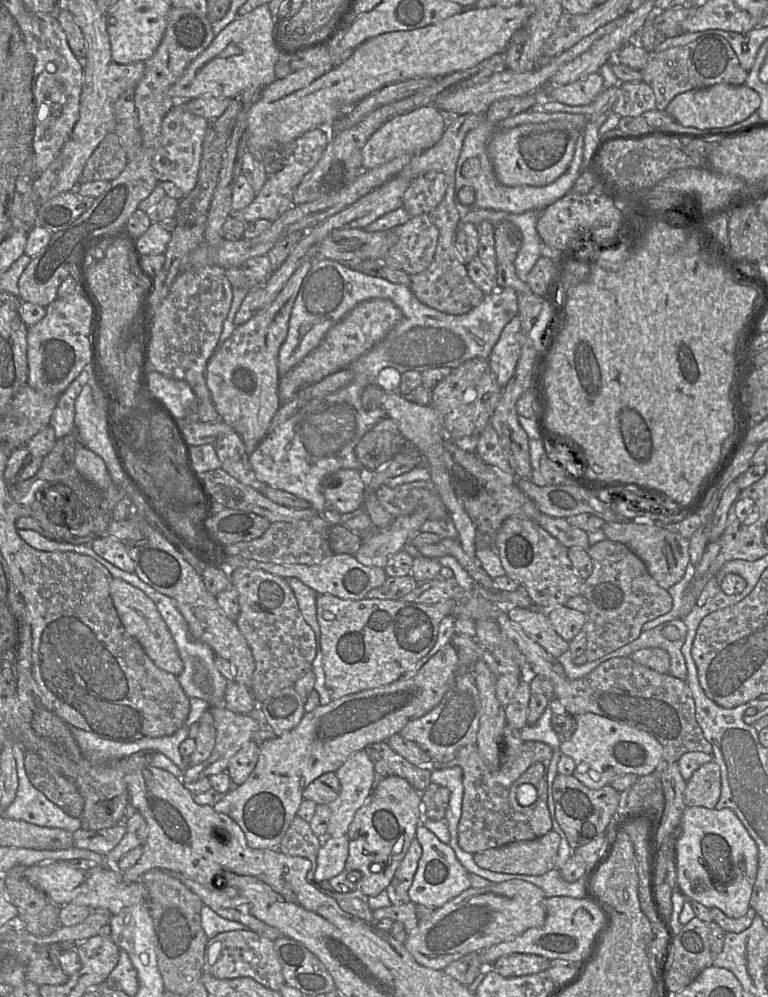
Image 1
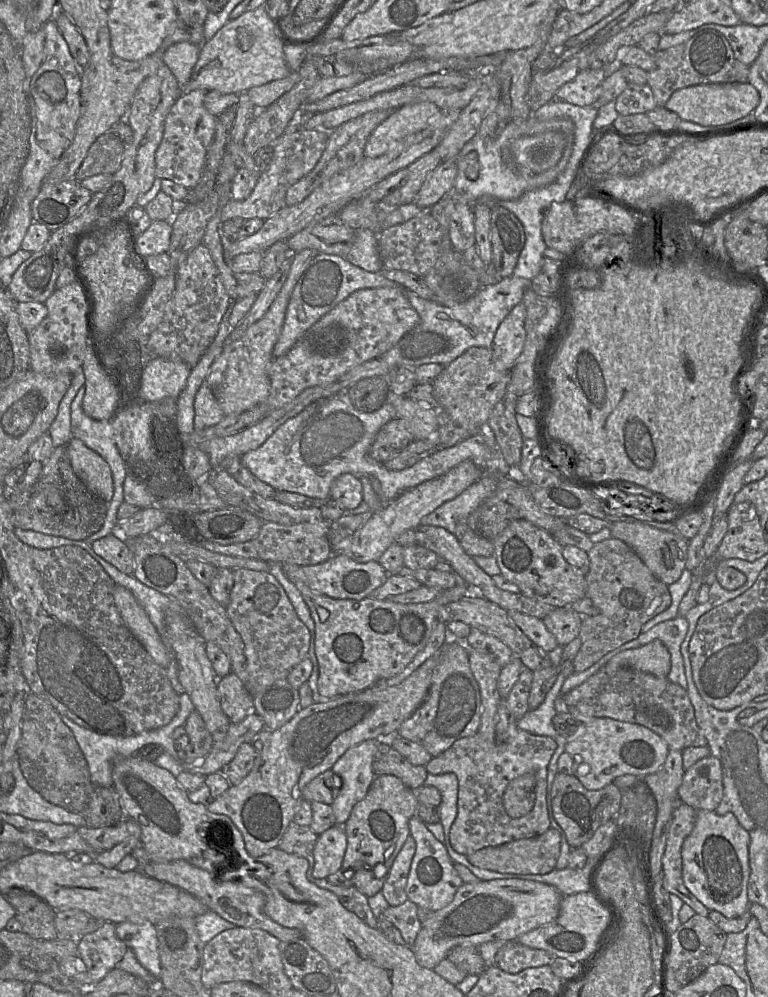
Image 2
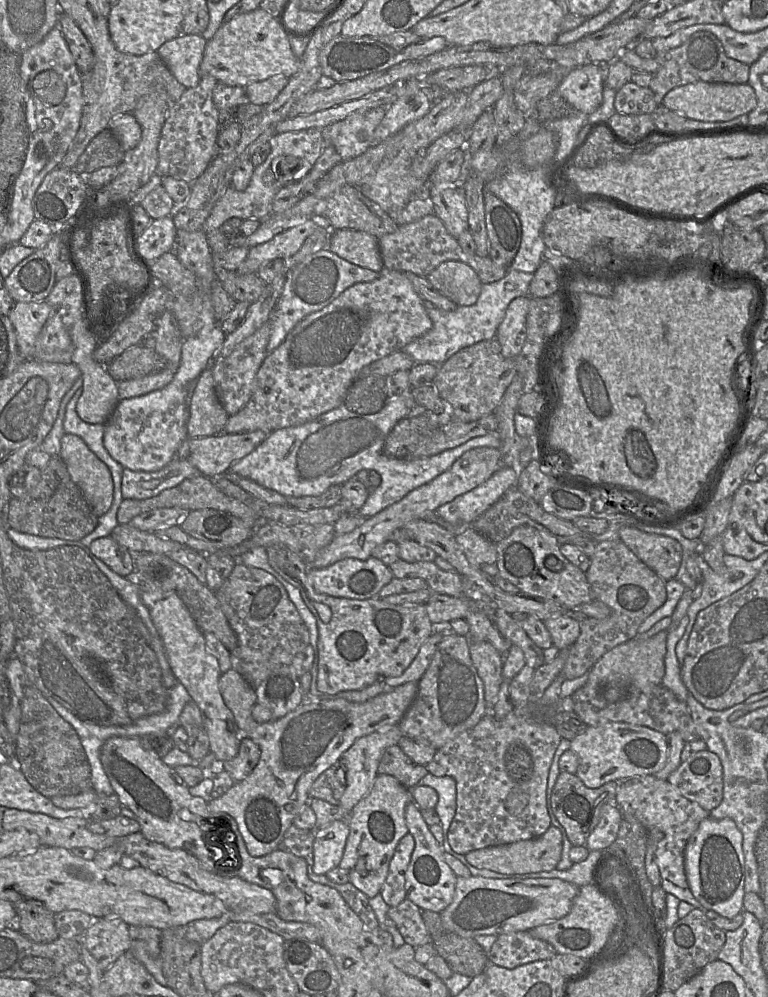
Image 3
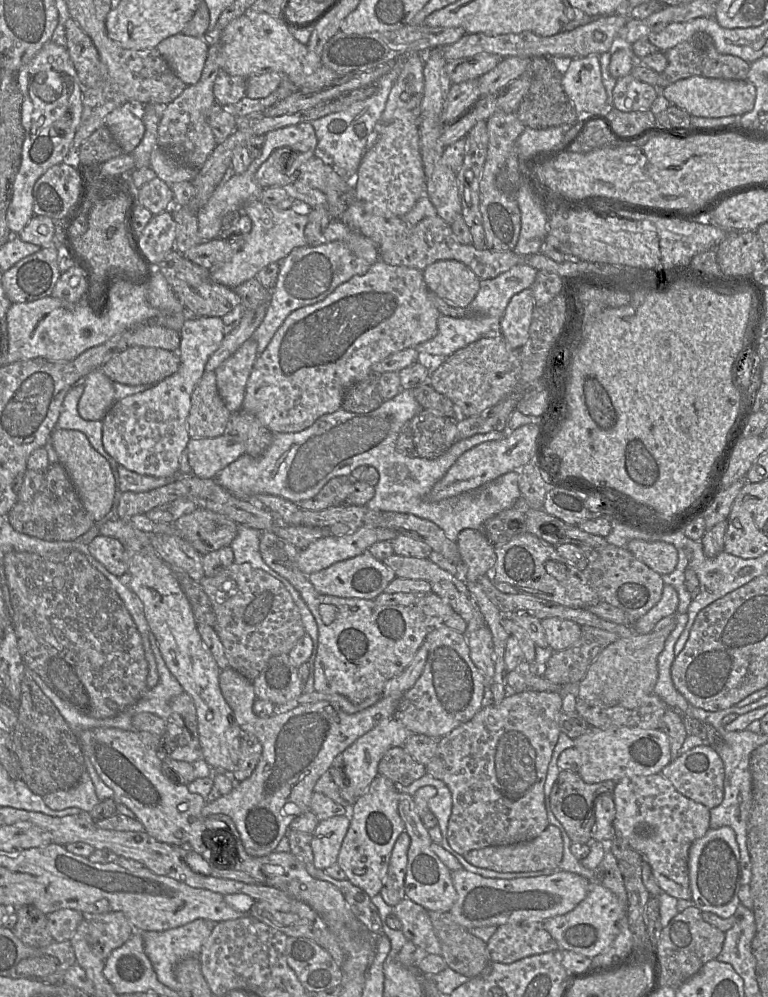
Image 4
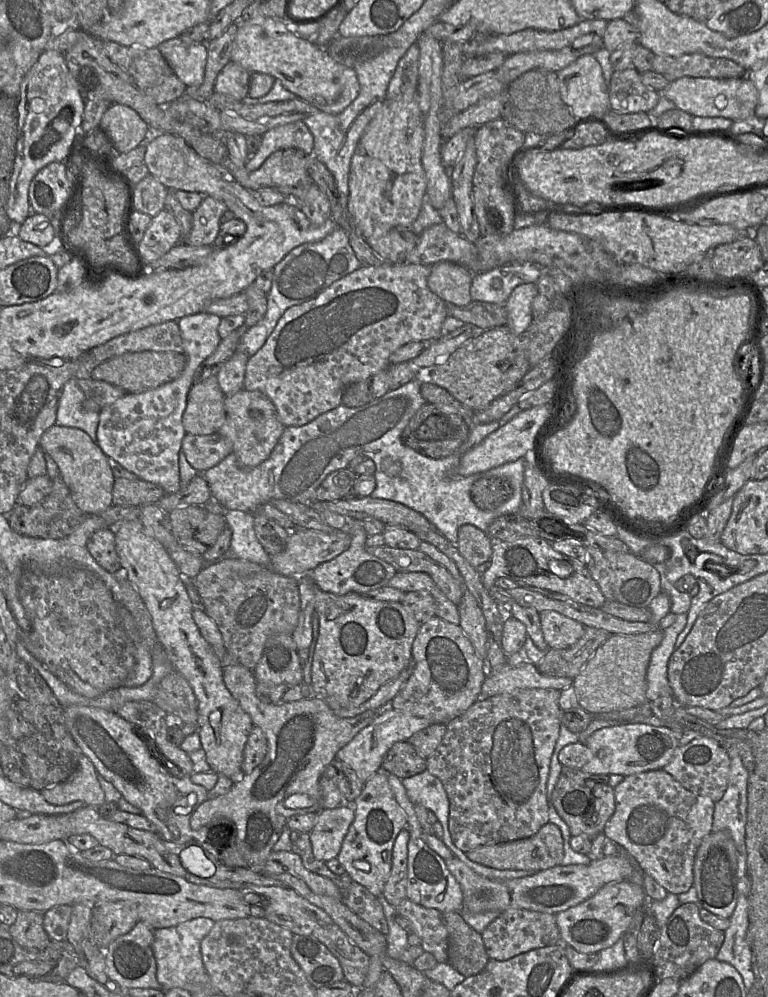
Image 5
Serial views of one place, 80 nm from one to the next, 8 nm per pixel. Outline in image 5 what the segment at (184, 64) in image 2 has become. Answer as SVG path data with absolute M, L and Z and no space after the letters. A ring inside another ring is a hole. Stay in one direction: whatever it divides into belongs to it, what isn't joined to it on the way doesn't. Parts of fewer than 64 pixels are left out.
M182 35L157 46L168 65L187 89L200 86L204 80L207 44L194 42Z

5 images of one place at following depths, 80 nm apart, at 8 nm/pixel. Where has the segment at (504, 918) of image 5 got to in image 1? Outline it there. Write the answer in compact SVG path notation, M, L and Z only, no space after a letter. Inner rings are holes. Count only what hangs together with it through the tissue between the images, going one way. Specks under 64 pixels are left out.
M513 953L500 957L493 969L504 977L518 977L546 971L550 961L535 954Z

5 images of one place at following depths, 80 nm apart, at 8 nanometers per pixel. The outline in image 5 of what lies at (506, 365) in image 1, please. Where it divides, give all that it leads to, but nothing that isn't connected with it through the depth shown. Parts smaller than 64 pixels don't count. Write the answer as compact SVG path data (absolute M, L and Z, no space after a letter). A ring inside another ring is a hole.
M525 283L516 286L509 296L505 304L507 310L506 326L514 334L521 335L530 326L533 320L532 301L537 294L536 283Z

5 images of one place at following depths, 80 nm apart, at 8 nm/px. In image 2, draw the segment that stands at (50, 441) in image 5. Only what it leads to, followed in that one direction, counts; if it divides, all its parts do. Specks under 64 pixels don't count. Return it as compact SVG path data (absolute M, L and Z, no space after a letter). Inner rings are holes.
M71 438L66 447L71 467L76 476L92 493L109 503L114 489L108 464L77 438Z

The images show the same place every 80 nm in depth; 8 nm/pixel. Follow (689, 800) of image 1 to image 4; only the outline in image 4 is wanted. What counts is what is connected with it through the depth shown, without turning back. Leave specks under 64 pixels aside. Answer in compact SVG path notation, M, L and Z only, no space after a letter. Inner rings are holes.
M707 743L672 758L661 770L661 773L672 782L681 794L703 804L708 809L718 806L723 800L724 764L715 749Z

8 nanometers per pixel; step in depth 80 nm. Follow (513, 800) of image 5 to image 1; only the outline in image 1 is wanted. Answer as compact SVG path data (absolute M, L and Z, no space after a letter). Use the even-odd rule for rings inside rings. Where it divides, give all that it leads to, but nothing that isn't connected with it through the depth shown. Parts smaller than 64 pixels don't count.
M524 741L521 745L521 747L518 750L518 754L517 756L506 756L503 754L504 753L504 748L502 751L502 756L501 756L501 764L498 767L498 769L491 769L486 762L484 761L484 759L482 758L481 754L479 753L479 750L476 746L476 744L470 744L468 746L465 746L463 748L461 748L456 755L454 756L454 758L448 762L445 763L433 763L432 767L434 768L440 768L440 769L445 769L445 768L452 768L454 766L459 766L461 767L462 771L463 771L463 799L462 799L462 811L461 811L461 817L460 817L460 821L458 824L458 828L457 828L457 835L458 835L458 845L460 846L460 848L470 854L475 854L477 852L486 850L486 849L490 849L490 848L496 848L496 847L500 847L512 842L519 842L519 841L528 841L528 840L534 840L536 838L539 838L545 834L547 834L549 831L552 830L552 822L550 819L550 814L549 814L549 809L548 809L548 797L547 797L547 774L548 774L548 767L549 767L549 763L550 760L552 758L552 755L554 753L554 750L547 744L540 742L540 741ZM534 762L541 762L544 766L544 772L543 772L543 777L540 780L539 784L538 784L538 789L537 786L534 786L537 790L537 800L533 803L535 804L535 808L533 809L533 811L528 812L528 813L521 813L521 812L517 812L514 809L512 809L512 807L510 806L509 803L509 793L510 793L510 788L512 783L519 778Z

